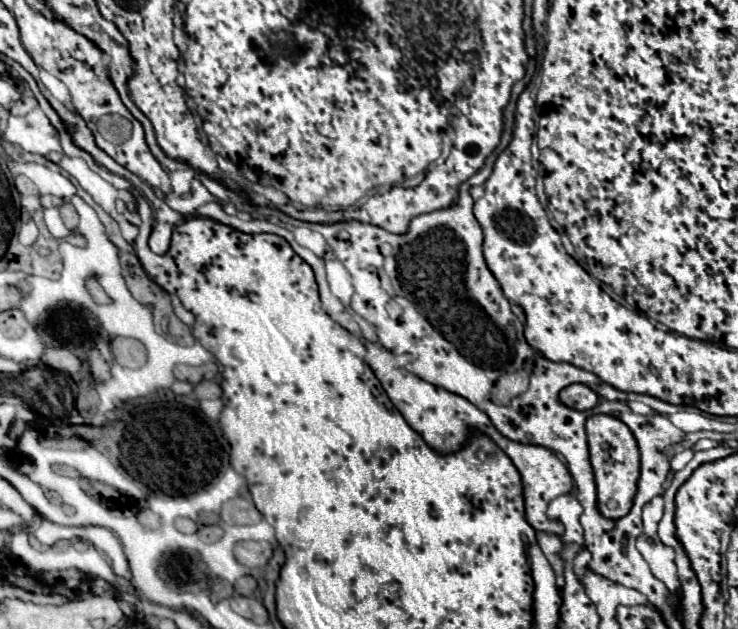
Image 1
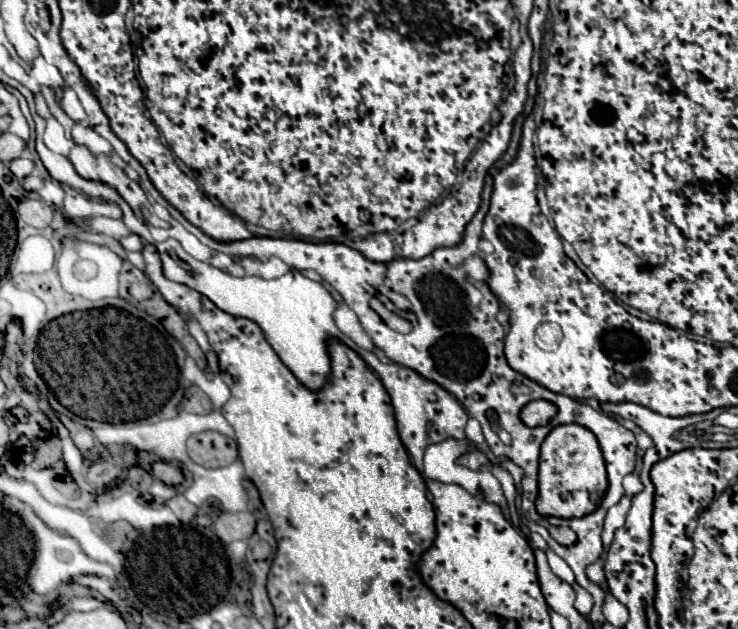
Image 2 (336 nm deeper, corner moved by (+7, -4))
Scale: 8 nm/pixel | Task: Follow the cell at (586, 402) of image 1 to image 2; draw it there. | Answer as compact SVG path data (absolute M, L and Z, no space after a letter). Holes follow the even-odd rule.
M533 400L521 410L521 420L535 428L535 426L545 426L549 420L557 414L557 406L549 400Z

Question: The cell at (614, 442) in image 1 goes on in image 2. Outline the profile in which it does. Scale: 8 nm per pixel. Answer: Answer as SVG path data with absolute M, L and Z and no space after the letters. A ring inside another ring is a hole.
M581 424L555 426L541 446L539 460L539 498L537 512L543 516L559 518L583 518L597 510L597 502L587 498L589 492L607 490L605 458L599 448L597 436Z

